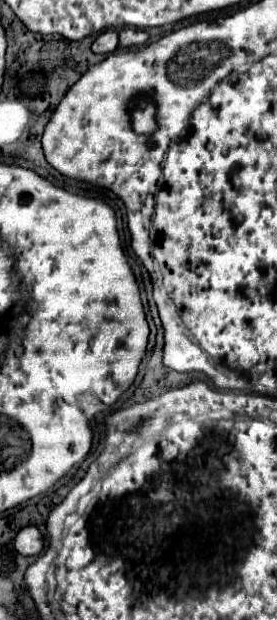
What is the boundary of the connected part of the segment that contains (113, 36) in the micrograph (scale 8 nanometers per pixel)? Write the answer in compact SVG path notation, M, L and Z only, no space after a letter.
M109 30L109 32L103 32L103 34L99 34L99 36L97 36L97 40L93 42L91 50L93 50L95 54L111 54L111 52L115 52L115 50L117 50L117 46L119 46L117 32Z

